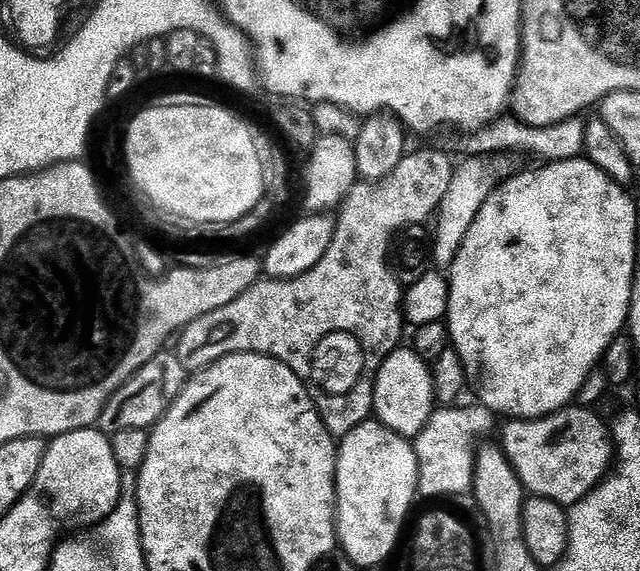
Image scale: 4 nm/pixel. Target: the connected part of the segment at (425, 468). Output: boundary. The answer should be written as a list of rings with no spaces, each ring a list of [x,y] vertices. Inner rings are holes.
[[[440,406],[433,411],[426,426],[414,437],[414,447],[418,458],[418,482],[416,487],[423,496],[460,496],[463,492],[471,493],[476,478],[476,435],[488,426],[490,413],[483,406],[476,408],[458,408],[459,406]]]

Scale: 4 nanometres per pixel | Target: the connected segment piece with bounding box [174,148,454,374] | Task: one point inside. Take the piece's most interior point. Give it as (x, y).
(353, 285)

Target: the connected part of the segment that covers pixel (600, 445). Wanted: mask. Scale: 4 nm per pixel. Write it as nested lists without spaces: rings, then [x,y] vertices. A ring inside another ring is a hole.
[[[569,406],[537,420],[509,419],[498,440],[504,456],[531,495],[571,506],[599,486],[614,464],[612,429],[588,406]]]

